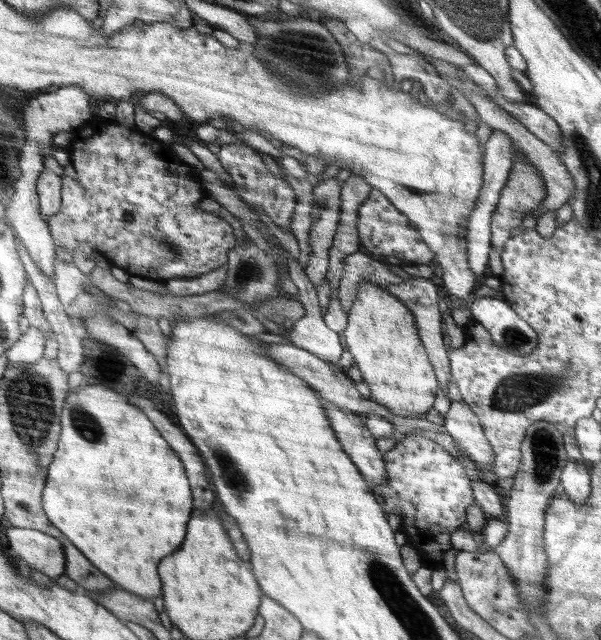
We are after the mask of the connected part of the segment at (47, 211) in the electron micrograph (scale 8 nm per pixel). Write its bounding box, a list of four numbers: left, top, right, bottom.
[36,168,62,222]

